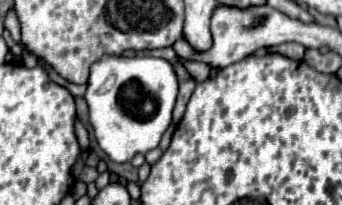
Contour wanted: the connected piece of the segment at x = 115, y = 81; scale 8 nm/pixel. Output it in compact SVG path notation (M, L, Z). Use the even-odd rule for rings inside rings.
M103 55L101 61L91 65L85 93L89 103L89 121L95 129L99 147L115 163L131 161L137 153L155 149L171 123L175 97L177 77L169 61L149 55Z

